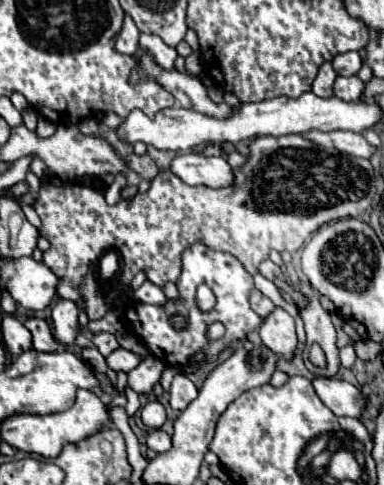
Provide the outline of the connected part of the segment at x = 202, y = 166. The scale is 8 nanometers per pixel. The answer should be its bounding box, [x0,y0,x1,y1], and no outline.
[172,153,234,189]

